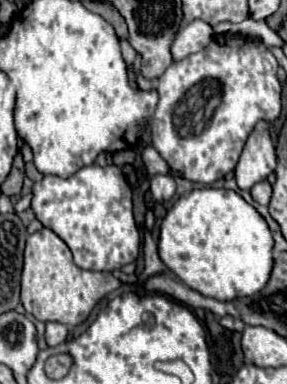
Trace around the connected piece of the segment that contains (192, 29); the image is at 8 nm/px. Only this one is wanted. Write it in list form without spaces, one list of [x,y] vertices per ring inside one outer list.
[[[194,19],[194,21],[186,23],[182,27],[182,31],[176,35],[174,45],[172,45],[174,61],[180,61],[190,53],[202,51],[210,43],[212,37],[214,37],[214,29],[206,21]]]

